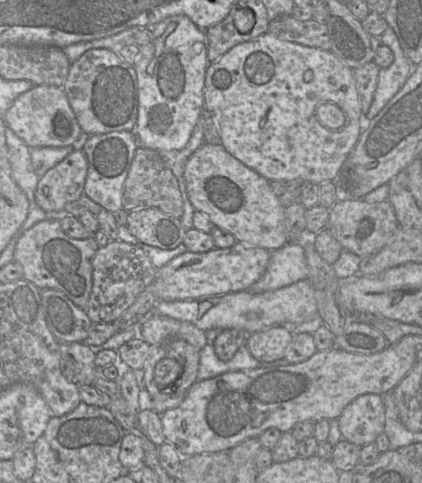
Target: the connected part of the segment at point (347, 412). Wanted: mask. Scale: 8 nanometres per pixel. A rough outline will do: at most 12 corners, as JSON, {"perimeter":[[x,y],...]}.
{"perimeter":[[364,394],[338,417],[359,447],[384,432],[383,395]]}

